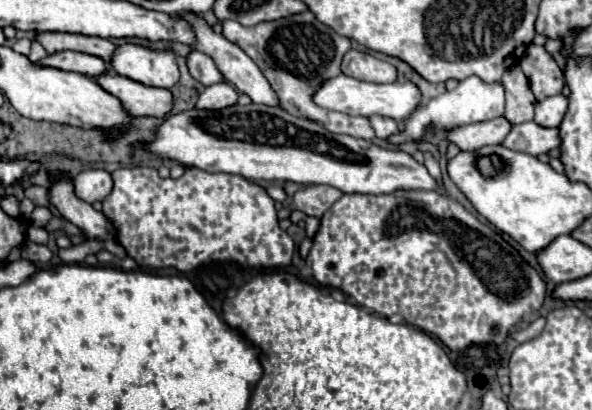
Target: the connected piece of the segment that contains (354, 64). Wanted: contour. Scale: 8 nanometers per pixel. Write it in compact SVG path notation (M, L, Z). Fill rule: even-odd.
M350 49L342 61L342 73L360 81L370 83L394 83L398 73L396 67L384 59L378 59L370 53L360 53Z

